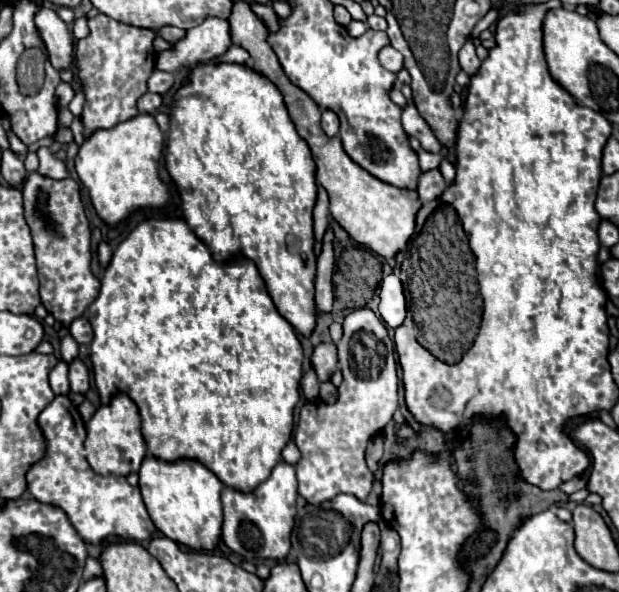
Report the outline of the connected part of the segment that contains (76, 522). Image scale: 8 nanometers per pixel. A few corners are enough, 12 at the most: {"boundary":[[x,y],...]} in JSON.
{"boundary":[[68,396],[38,418],[46,456],[28,492],[90,544],[152,538],[138,488],[84,458]]}

